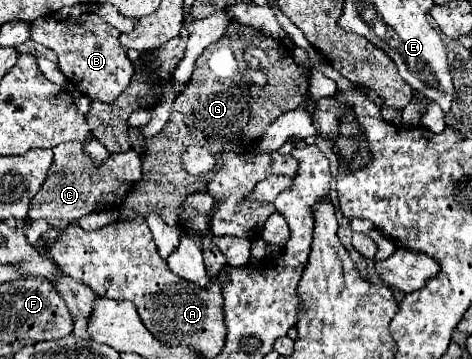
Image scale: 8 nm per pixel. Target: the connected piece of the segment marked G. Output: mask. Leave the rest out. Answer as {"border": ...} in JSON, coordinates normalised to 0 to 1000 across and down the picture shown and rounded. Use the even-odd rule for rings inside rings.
{"border":[[[506,67],[506,106],[494,106],[477,95],[468,111],[451,117],[430,139],[430,150],[413,173],[413,195],[405,212],[409,234],[383,256],[371,284],[362,290],[362,323],[350,345],[350,357],[337,368],[337,379],[311,384],[311,423],[303,435],[303,496],[282,518],[282,535],[269,546],[265,568],[252,579],[252,613],[273,613],[278,602],[303,602],[333,591],[350,624],[371,630],[383,596],[383,557],[400,535],[430,535],[434,501],[405,490],[392,479],[383,435],[388,423],[409,401],[443,401],[443,412],[464,412],[464,390],[472,390],[472,412],[481,390],[494,379],[498,362],[515,362],[511,401],[532,401],[540,384],[549,384],[566,351],[587,334],[600,312],[646,301],[655,323],[667,312],[659,295],[659,273],[646,273],[646,245],[655,223],[655,201],[646,184],[629,184],[621,167],[621,150],[608,145],[604,128],[595,128],[591,111]],[[532,139],[566,139],[561,167],[570,156],[587,167],[600,156],[604,167],[604,206],[591,195],[591,184],[570,178],[557,189],[557,201],[570,217],[570,234],[561,245],[544,245],[519,228],[460,228],[460,212],[477,223],[498,223],[506,206],[519,201],[519,189],[532,184]],[[443,368],[443,379],[439,379]],[[443,384],[443,396],[439,396]]]}

